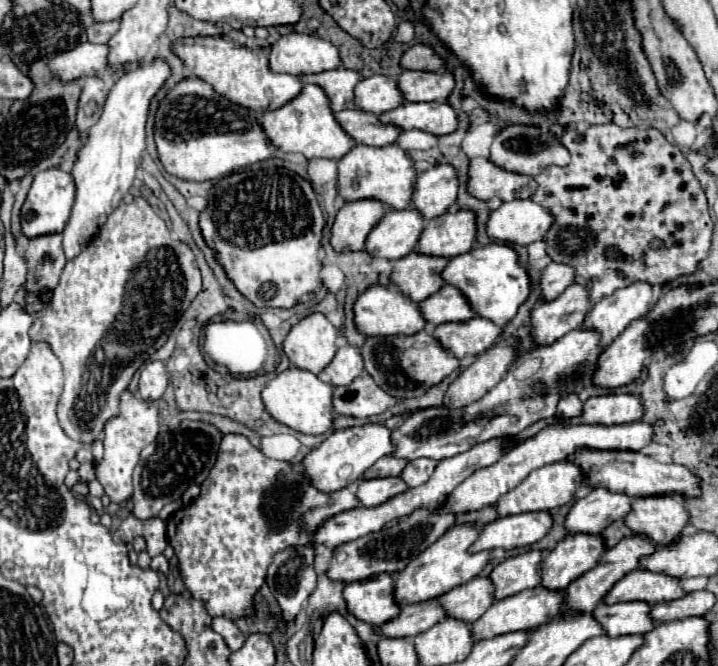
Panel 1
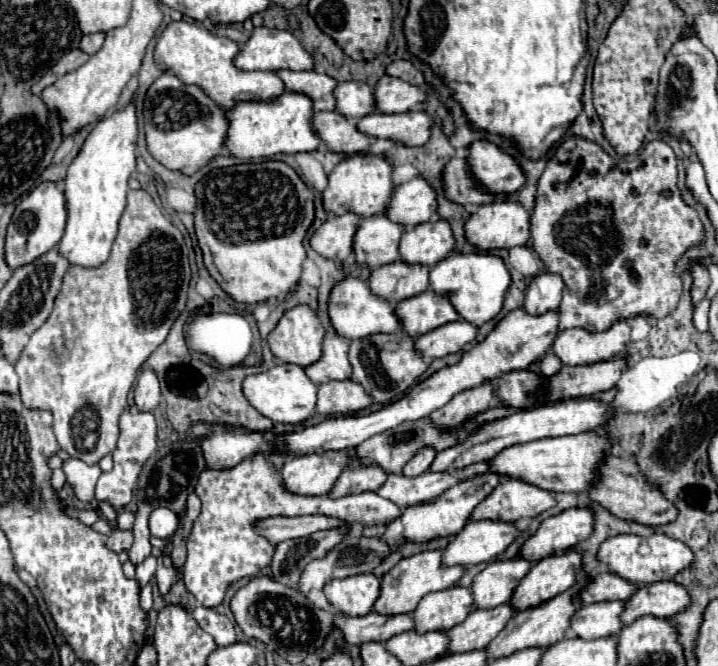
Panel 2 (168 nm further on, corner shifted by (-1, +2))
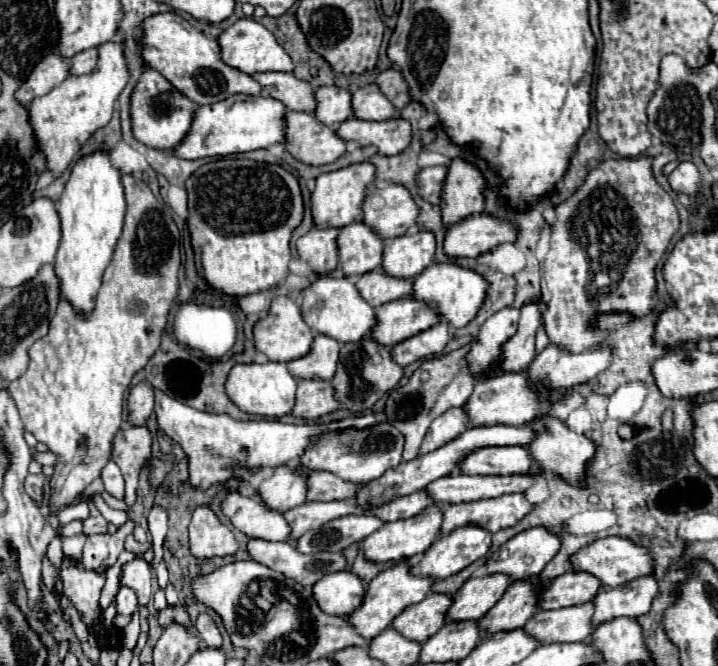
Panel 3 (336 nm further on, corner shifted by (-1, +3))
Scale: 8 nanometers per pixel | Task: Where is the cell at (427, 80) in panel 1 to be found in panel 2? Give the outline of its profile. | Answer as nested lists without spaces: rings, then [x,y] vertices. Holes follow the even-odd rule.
[[[382,76],[376,82],[376,110],[378,112],[408,112],[424,102],[426,92],[404,80]]]

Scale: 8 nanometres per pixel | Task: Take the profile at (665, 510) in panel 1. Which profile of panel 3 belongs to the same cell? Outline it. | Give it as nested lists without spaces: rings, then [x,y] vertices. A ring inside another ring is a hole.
[[[546,417],[546,419],[534,419],[532,423],[540,423],[540,427],[544,427],[544,431],[540,431],[540,439],[536,439],[536,443],[530,443],[528,447],[532,447],[532,455],[536,455],[536,459],[540,459],[540,463],[544,463],[544,471],[562,477],[564,481],[568,481],[574,487],[582,487],[586,481],[586,471],[590,467],[590,461],[596,455],[598,445],[588,439],[586,435],[578,435],[572,429],[568,429],[564,425],[564,421],[554,419],[554,417]]]

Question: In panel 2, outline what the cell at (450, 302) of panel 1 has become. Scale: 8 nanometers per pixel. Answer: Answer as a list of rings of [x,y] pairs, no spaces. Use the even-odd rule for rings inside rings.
[[[434,290],[402,300],[394,308],[400,312],[400,320],[404,320],[404,332],[408,332],[412,338],[460,318],[450,300],[442,294],[436,294]]]

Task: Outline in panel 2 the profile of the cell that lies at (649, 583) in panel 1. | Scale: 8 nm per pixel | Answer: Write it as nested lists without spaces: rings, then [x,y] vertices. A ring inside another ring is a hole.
[[[612,572],[592,574],[592,584],[584,588],[584,596],[580,596],[582,604],[594,604],[604,600],[628,600],[636,592],[636,586],[628,580],[614,576]]]

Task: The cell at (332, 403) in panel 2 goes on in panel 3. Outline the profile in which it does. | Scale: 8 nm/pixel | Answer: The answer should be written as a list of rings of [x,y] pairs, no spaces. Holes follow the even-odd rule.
[[[300,379],[298,391],[296,391],[296,407],[294,407],[292,415],[314,421],[340,407],[342,407],[342,403],[334,397],[334,387],[330,381]]]

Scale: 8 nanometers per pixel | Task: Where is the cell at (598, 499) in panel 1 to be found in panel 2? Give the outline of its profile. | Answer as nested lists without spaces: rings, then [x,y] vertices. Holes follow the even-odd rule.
[[[570,508],[570,510],[564,510],[556,516],[550,516],[546,518],[540,528],[536,530],[536,534],[532,534],[520,548],[518,556],[524,556],[524,560],[542,560],[544,556],[552,556],[552,552],[566,552],[570,550],[572,546],[576,546],[578,542],[586,540],[590,534],[592,534],[592,526],[594,526],[594,514],[590,508]]]

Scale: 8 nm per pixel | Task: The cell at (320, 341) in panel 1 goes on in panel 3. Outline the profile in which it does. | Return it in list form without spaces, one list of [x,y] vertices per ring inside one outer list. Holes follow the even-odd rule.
[[[276,297],[272,307],[264,319],[254,325],[254,345],[262,351],[270,361],[294,361],[308,355],[314,341],[312,329],[304,323],[300,305],[290,297]]]

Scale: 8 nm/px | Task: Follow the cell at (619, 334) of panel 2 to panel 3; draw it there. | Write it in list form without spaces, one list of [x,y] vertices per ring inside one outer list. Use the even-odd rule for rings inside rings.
[[[548,345],[528,367],[528,375],[544,375],[544,379],[548,379],[548,383],[552,383],[552,387],[574,387],[576,383],[584,383],[594,379],[600,371],[608,369],[612,363],[612,349],[606,345],[598,345],[592,347],[584,353],[570,353],[564,351],[560,345]]]

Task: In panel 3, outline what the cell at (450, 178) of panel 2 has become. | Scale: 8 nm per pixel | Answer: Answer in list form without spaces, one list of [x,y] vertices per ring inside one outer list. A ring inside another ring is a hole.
[[[438,165],[438,167],[424,167],[418,173],[418,187],[420,187],[420,195],[436,205],[442,207],[444,199],[442,199],[442,187],[444,187],[444,179],[446,179],[448,167],[446,165]]]

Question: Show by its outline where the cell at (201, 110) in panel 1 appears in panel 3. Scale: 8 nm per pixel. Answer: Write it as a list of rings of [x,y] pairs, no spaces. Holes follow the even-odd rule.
[[[152,67],[144,69],[144,75],[140,77],[136,91],[132,93],[132,131],[140,143],[160,151],[170,151],[178,147],[192,127],[194,113],[196,103],[182,95],[168,79],[164,79],[162,73]]]

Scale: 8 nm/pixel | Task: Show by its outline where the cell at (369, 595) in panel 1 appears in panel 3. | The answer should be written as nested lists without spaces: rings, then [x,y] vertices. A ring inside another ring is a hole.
[[[340,571],[336,575],[324,575],[316,587],[312,587],[314,599],[328,611],[328,615],[352,615],[366,595],[366,585],[352,571]]]

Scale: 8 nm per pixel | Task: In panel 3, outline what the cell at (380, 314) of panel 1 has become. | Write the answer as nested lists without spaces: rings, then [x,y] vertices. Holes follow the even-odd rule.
[[[316,277],[308,289],[304,289],[300,299],[300,309],[304,315],[304,321],[310,325],[310,329],[328,335],[340,343],[354,343],[372,333],[376,327],[376,311],[362,299],[356,285],[348,277]]]

